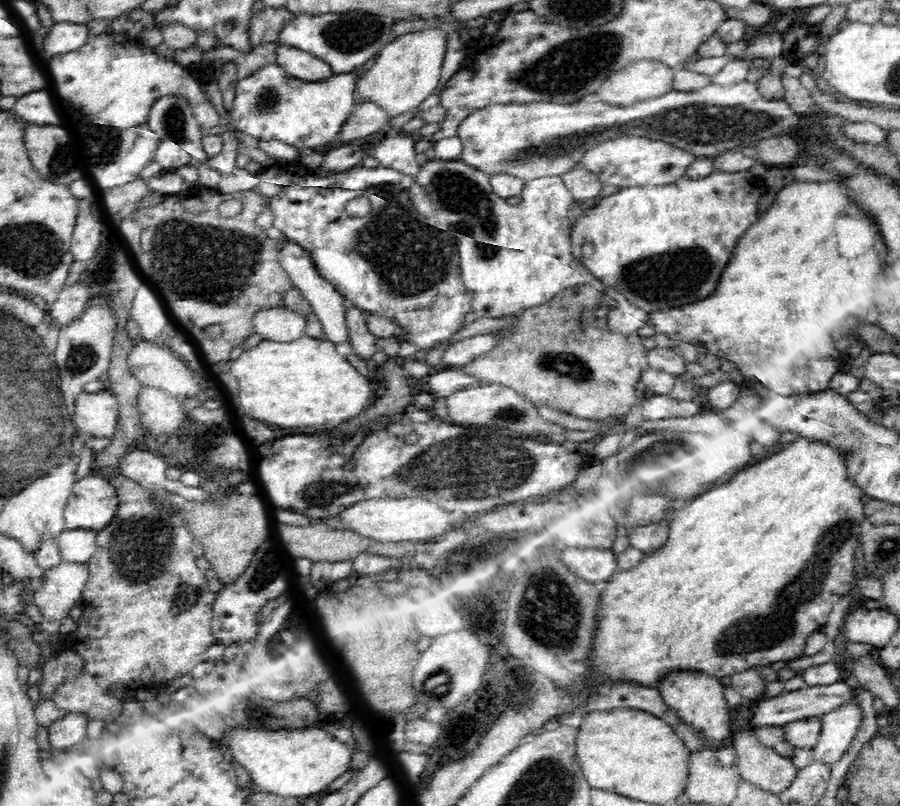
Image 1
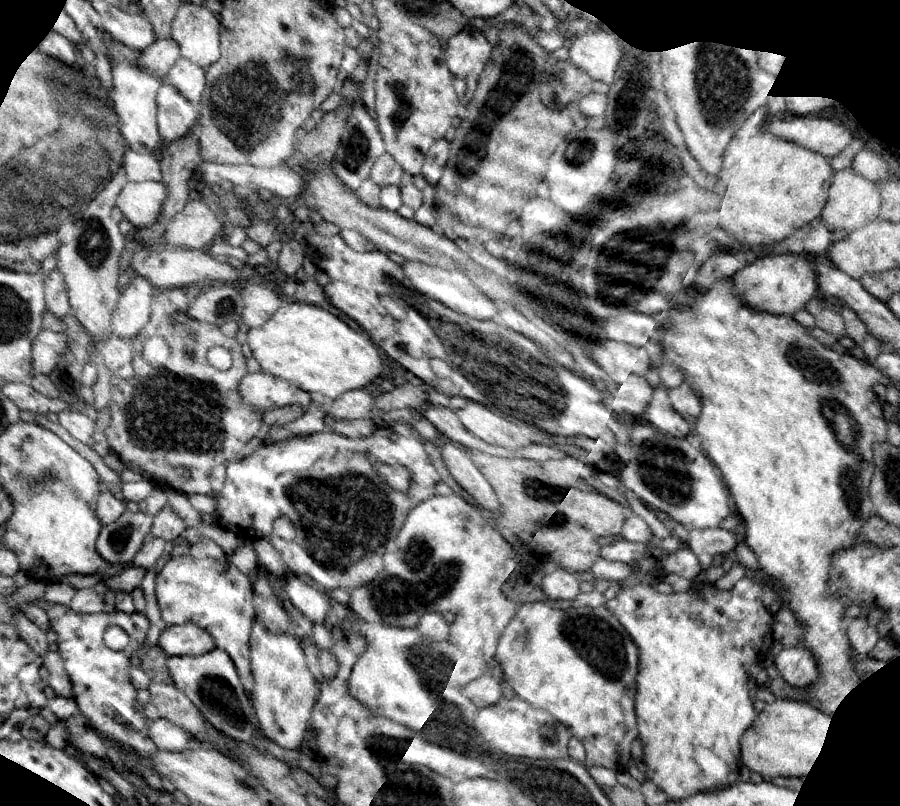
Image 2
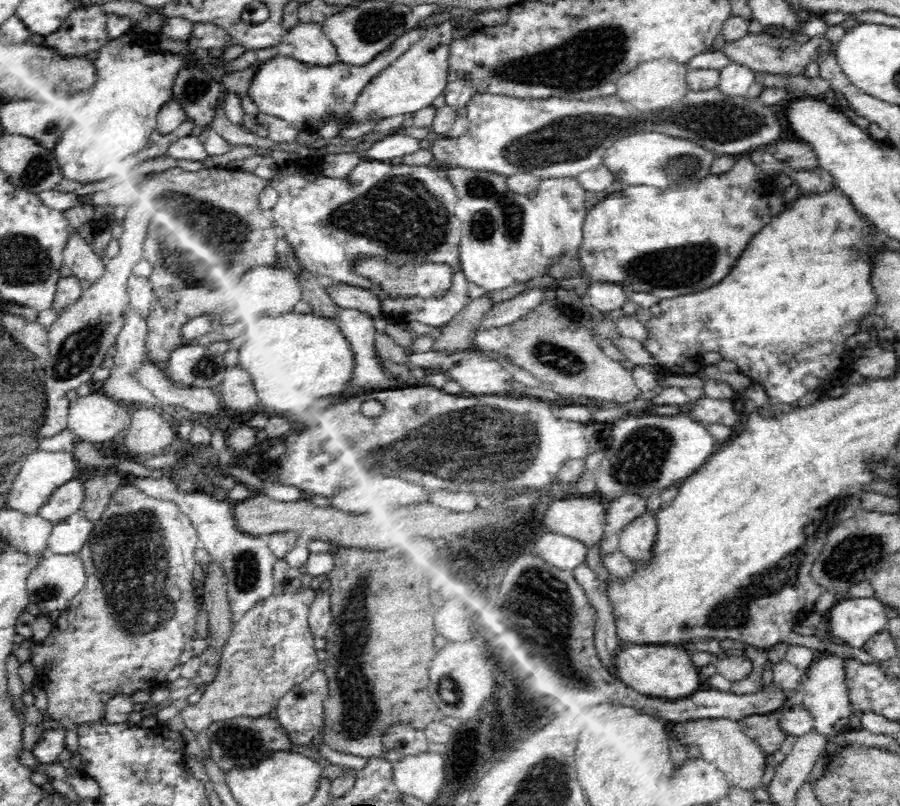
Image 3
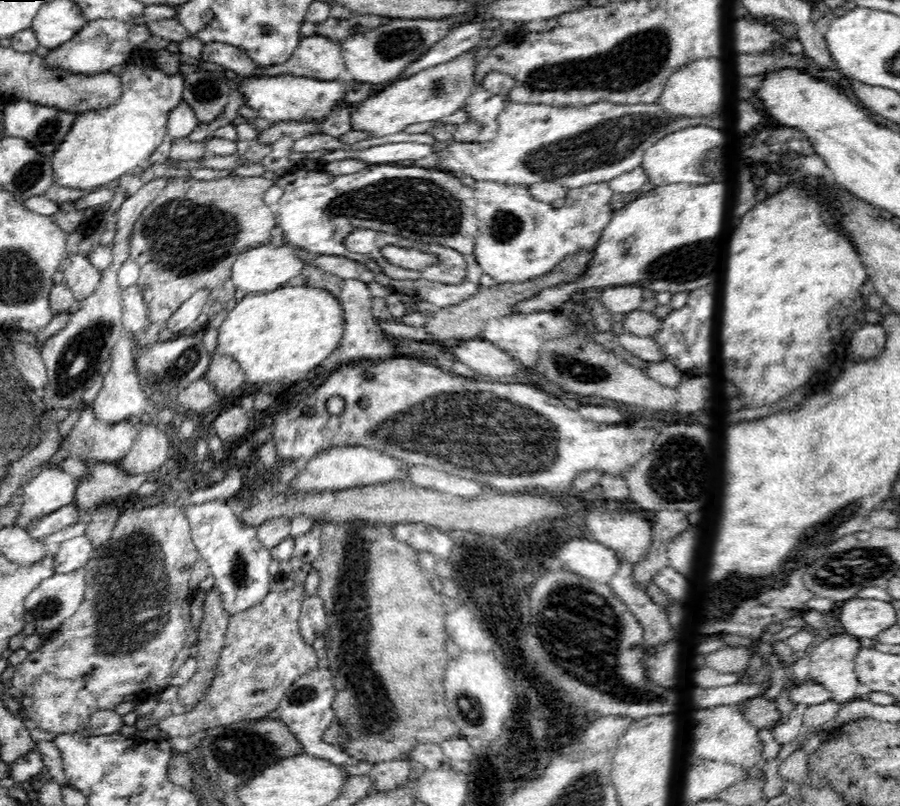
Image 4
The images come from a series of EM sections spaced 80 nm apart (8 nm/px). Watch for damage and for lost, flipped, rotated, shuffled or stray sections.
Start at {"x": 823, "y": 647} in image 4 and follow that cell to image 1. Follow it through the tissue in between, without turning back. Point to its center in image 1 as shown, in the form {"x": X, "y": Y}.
{"x": 840, "y": 726}

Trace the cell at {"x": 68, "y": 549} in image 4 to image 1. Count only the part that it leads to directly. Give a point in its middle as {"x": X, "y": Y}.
{"x": 77, "y": 546}

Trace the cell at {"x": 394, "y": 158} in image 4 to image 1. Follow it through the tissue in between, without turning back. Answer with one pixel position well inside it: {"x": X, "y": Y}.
{"x": 396, "y": 150}

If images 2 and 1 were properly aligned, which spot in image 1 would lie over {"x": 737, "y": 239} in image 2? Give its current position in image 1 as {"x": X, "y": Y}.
{"x": 633, "y": 711}

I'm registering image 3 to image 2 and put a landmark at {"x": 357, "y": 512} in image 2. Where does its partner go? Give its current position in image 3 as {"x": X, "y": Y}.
{"x": 414, "y": 229}

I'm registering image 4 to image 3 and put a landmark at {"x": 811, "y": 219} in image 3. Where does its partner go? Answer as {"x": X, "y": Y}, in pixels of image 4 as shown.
{"x": 800, "y": 197}

